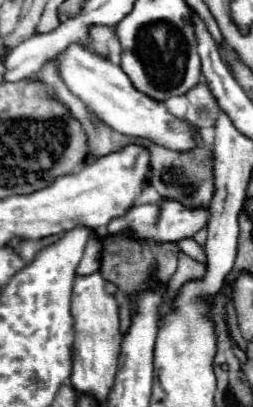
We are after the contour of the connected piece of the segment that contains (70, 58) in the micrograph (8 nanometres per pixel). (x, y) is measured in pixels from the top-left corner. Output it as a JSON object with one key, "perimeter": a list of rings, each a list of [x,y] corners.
{"perimeter":[[[77,44],[69,46],[69,50],[63,52],[57,62],[59,74],[65,80],[67,88],[117,132],[135,138],[149,138],[171,150],[191,150],[195,146],[191,126],[167,112],[161,102],[155,102],[153,98],[147,98],[147,94],[135,90],[127,74],[123,74],[121,66],[111,64],[107,58],[99,58],[97,54],[91,54],[87,48]]]}

